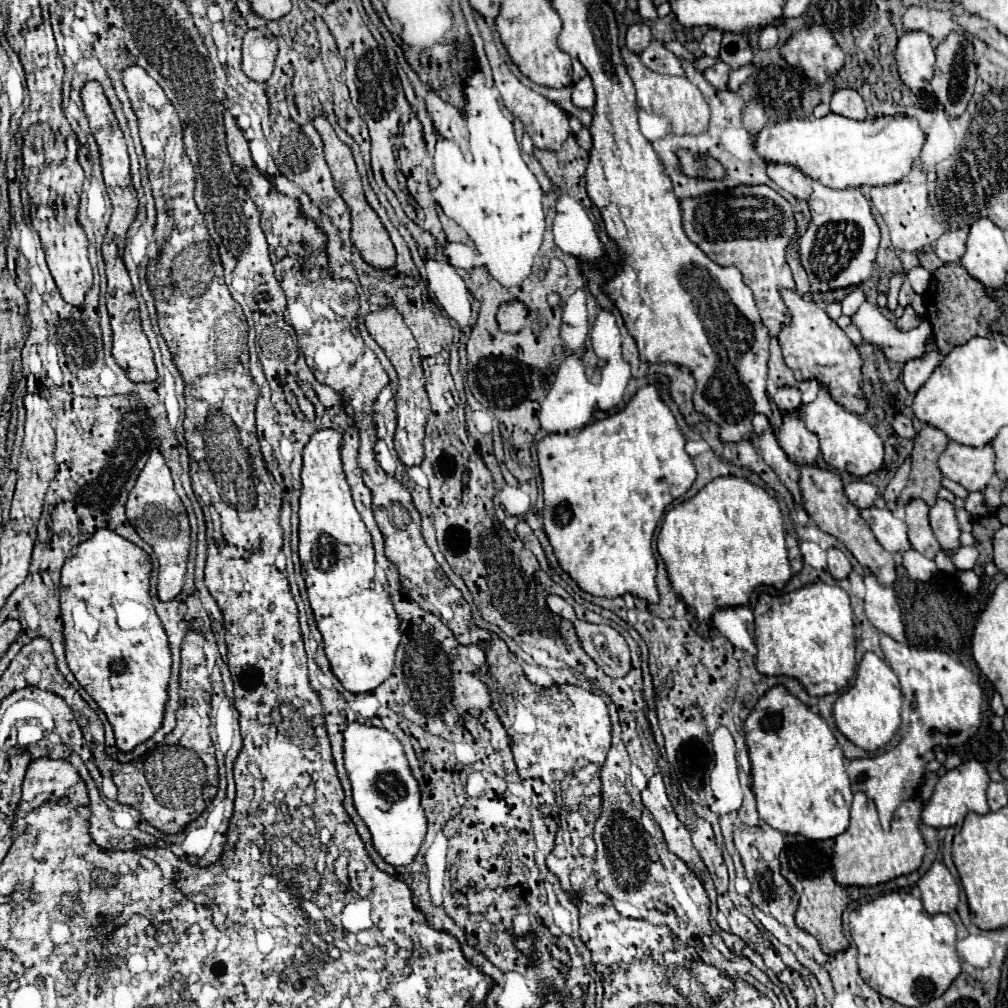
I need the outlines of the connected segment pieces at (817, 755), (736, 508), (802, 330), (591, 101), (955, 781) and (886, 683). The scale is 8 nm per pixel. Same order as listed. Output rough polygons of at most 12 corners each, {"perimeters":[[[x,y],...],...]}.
{"perimeters":[[[785,686],[745,724],[759,816],[827,840],[853,792],[827,722]],[[737,476],[673,506],[657,550],[709,634],[791,578],[779,502]],[[781,290],[779,332],[797,380],[817,378],[837,404],[867,412],[863,358],[817,302]],[[581,78],[573,88],[573,104],[585,110],[595,106],[593,80]],[[979,760],[937,780],[921,820],[933,828],[987,814],[989,774]],[[865,652],[835,700],[837,728],[875,752],[901,724],[895,672]]]}

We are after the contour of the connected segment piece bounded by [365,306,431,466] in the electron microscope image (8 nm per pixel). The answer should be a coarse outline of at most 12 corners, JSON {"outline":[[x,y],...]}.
{"outline":[[393,306],[367,314],[399,376],[395,450],[425,458],[431,414],[417,342]]}

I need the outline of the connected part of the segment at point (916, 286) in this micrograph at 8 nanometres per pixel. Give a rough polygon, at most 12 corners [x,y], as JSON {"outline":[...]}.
{"outline":[[917,266],[907,272],[915,292],[923,294],[931,282],[931,274]]}

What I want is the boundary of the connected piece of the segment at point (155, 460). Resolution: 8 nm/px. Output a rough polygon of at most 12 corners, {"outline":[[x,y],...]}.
{"outline":[[159,450],[133,486],[131,526],[157,554],[159,598],[183,588],[191,540]]}

